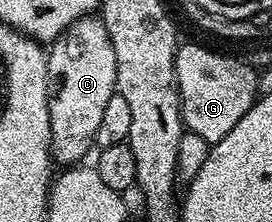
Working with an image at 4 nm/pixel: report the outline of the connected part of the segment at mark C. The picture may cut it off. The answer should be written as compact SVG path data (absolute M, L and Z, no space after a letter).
M101 18L77 19L63 35L58 36L53 43L49 44L46 68L51 80L56 81L56 90L50 97L50 149L53 162L62 163L61 165L81 164L85 160L82 158L89 153L90 147L95 146L96 129L104 117L104 108L116 94L116 53L113 52L108 29L105 28Z

